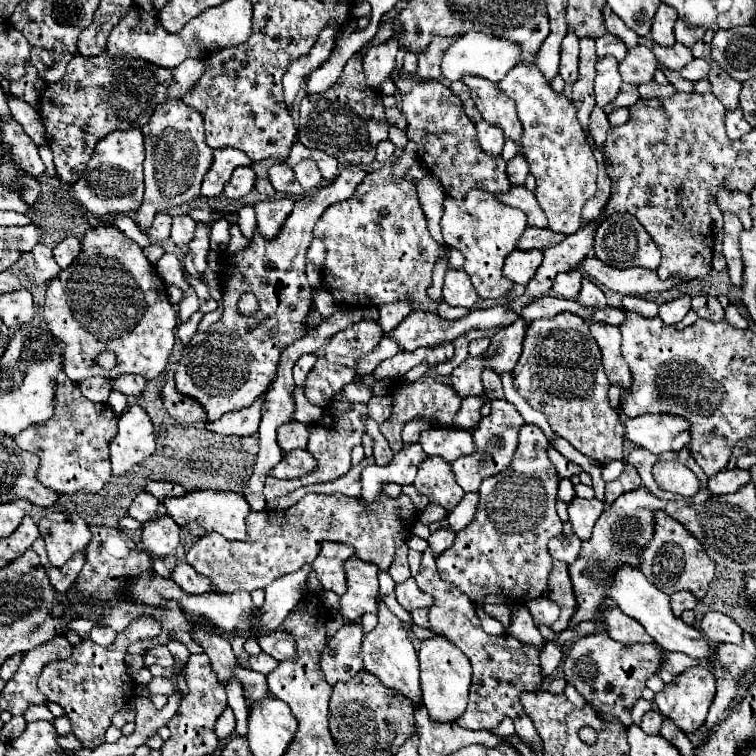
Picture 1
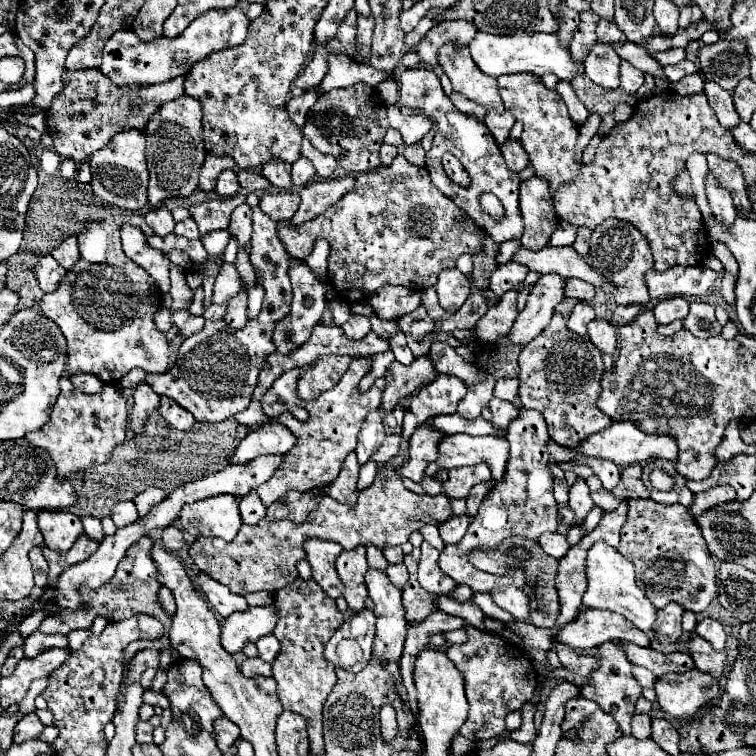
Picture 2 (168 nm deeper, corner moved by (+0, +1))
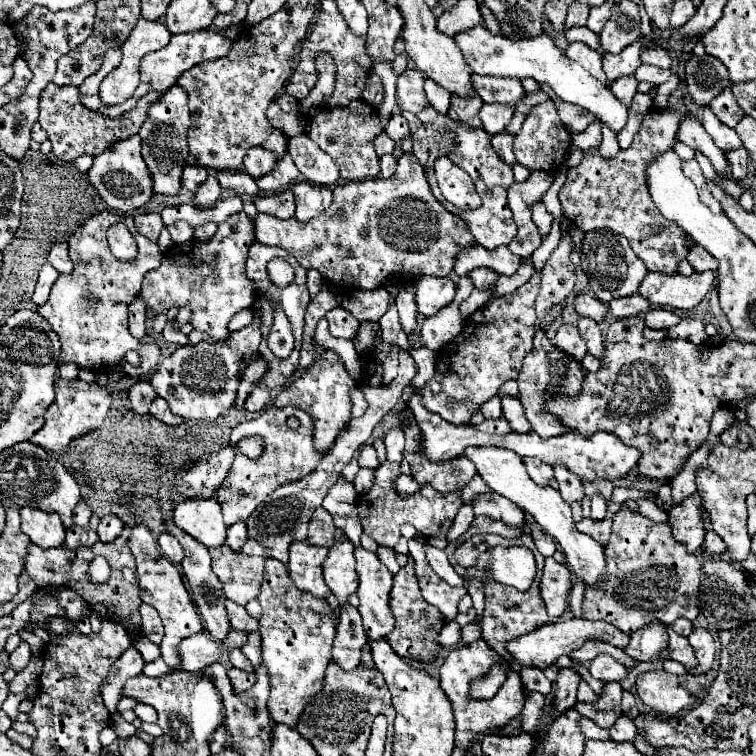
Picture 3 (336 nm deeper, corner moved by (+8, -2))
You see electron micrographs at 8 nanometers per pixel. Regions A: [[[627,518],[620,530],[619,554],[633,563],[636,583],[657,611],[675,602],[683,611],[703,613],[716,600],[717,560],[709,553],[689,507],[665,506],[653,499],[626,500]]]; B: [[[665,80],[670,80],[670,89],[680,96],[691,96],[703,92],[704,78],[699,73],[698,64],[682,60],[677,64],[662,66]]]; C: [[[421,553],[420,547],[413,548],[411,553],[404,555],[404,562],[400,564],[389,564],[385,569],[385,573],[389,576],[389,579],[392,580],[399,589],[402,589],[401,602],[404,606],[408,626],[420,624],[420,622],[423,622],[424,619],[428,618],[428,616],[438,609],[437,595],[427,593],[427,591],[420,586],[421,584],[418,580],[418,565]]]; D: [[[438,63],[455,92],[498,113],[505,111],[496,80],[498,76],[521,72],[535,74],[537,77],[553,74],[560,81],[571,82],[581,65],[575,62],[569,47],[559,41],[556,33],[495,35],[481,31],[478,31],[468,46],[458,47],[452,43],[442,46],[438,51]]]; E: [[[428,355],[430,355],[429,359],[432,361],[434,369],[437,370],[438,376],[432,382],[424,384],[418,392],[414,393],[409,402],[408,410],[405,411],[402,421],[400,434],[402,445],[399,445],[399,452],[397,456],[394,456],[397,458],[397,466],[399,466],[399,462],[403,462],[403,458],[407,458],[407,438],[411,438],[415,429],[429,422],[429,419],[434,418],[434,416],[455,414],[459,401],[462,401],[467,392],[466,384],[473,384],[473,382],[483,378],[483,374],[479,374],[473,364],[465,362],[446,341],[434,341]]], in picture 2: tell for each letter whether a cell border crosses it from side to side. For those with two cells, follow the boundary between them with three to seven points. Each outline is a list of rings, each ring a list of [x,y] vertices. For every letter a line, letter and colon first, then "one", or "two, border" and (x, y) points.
A: one
B: two, border (698, 73), (688, 74), (670, 83)
C: two, border (404, 562), (407, 579), (402, 588)
D: two, border (468, 46), (467, 48), (474, 63), (482, 71), (495, 79)
E: two, border (438, 374), (454, 375), (466, 383)

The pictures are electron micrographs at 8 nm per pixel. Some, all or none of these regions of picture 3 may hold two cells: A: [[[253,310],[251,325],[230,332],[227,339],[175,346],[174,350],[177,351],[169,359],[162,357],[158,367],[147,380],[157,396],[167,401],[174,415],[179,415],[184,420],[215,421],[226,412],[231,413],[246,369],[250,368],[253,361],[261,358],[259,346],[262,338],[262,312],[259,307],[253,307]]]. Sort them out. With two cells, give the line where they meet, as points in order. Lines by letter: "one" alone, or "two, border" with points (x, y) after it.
A: one

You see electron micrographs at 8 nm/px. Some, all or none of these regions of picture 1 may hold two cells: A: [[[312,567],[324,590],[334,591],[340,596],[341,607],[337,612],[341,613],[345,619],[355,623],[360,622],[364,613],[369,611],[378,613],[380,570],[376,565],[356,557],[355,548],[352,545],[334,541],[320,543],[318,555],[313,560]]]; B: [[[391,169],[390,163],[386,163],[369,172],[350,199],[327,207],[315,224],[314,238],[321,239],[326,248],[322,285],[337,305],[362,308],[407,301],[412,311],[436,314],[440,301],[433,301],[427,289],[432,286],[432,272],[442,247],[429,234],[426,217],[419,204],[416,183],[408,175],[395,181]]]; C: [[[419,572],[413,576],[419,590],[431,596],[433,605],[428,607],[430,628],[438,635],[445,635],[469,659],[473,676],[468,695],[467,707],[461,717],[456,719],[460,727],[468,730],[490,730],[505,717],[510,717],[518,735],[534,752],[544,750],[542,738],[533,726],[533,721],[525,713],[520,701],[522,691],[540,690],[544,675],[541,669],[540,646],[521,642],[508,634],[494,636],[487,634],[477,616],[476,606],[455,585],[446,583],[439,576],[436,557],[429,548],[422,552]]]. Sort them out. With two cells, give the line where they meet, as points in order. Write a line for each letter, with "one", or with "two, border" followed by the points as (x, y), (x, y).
A: two, border (355, 556), (353, 555), (343, 565), (346, 589), (340, 596)
B: one
C: one

